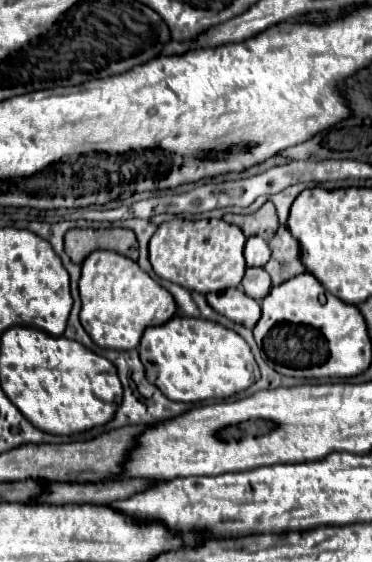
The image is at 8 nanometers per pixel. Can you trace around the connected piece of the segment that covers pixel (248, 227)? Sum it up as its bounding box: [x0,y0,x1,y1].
[223,201,279,241]

